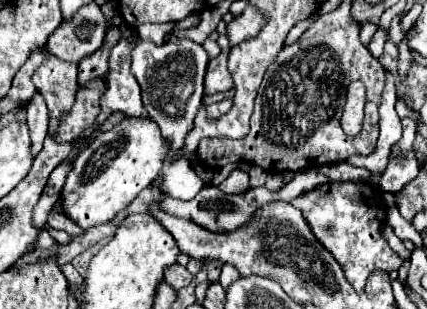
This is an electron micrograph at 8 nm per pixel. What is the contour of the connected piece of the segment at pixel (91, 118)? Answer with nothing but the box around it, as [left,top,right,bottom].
[55,79,105,143]

